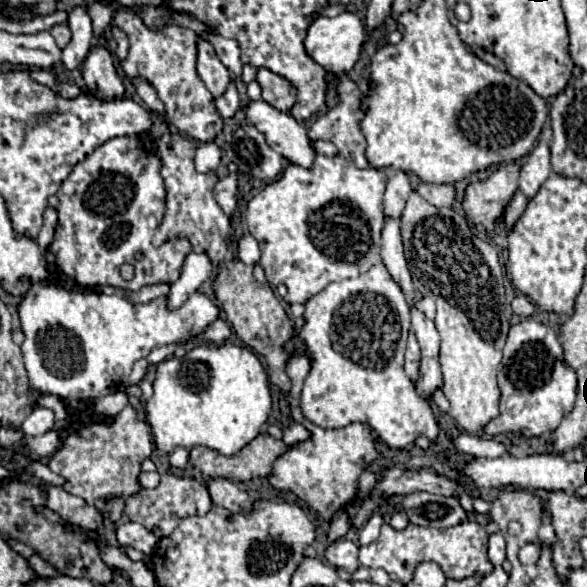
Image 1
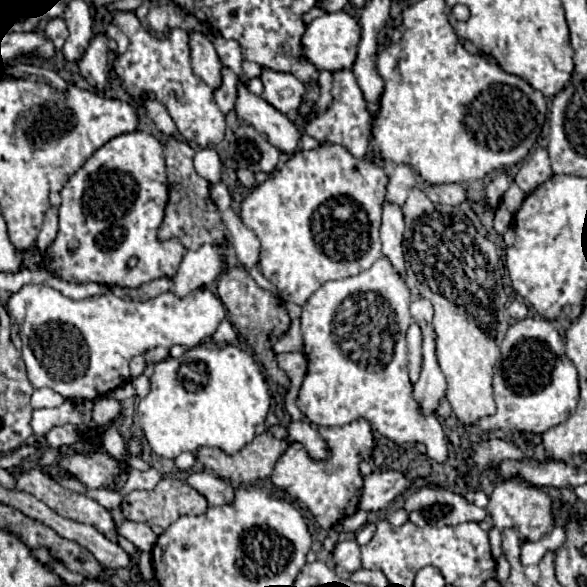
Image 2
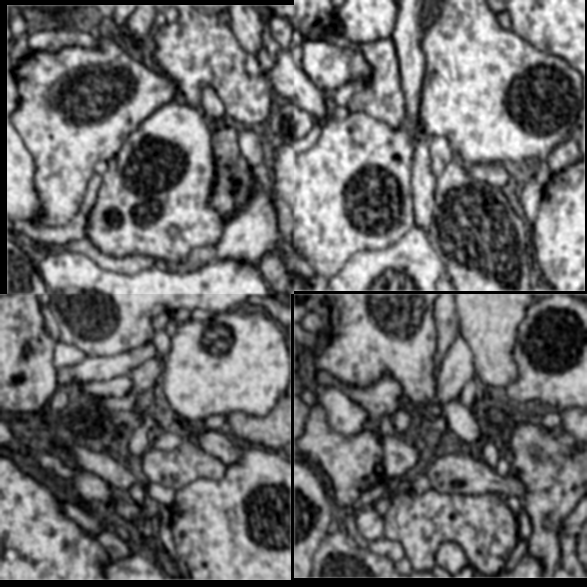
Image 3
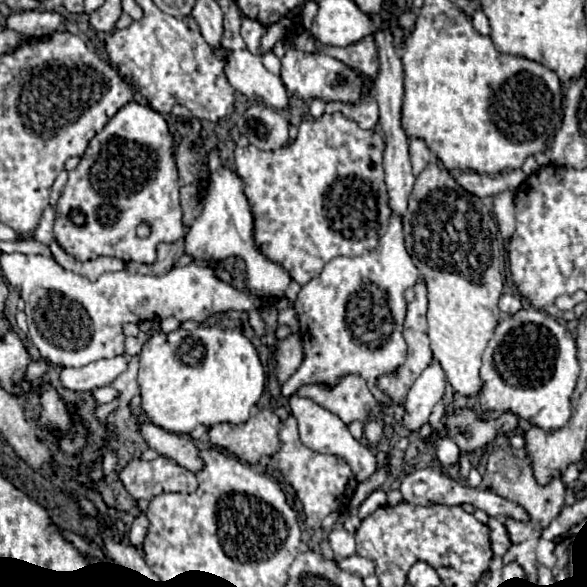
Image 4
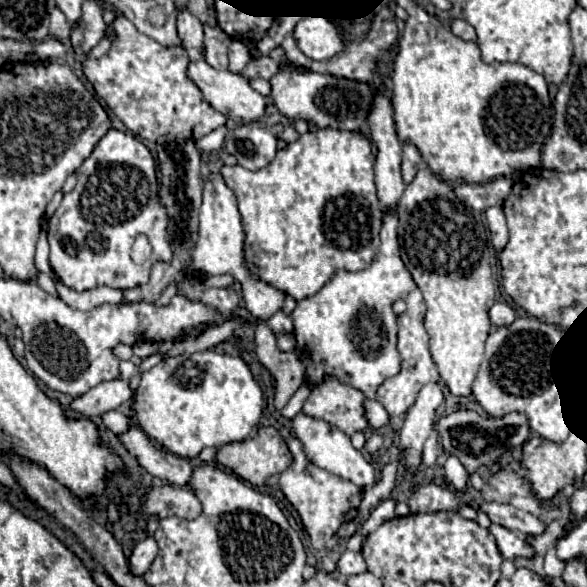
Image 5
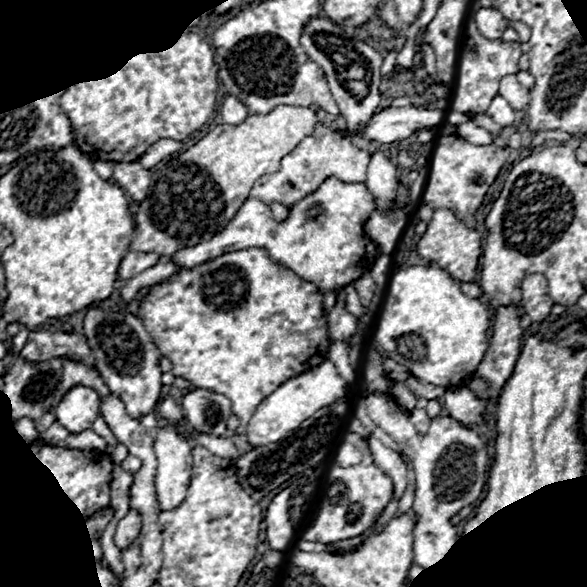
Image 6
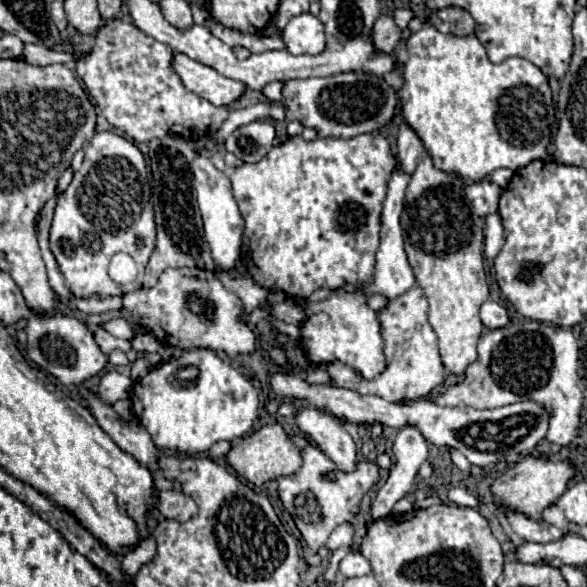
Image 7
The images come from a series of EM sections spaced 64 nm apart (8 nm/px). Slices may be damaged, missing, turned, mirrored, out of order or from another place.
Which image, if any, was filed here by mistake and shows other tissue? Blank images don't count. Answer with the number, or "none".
none

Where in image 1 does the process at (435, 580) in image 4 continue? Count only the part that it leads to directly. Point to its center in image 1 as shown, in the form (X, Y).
(428, 578)

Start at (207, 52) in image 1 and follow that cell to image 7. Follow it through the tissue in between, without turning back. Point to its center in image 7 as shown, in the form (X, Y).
(175, 10)

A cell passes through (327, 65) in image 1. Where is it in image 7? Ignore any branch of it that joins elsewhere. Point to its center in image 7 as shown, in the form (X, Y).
(304, 35)

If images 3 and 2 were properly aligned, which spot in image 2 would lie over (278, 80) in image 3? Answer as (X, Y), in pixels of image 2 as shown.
(231, 103)

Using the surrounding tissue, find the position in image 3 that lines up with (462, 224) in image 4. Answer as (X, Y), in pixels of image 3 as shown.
(486, 215)

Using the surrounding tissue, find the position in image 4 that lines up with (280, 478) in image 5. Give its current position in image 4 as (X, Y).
(276, 458)

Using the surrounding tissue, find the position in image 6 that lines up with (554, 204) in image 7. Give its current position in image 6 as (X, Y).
(106, 113)

